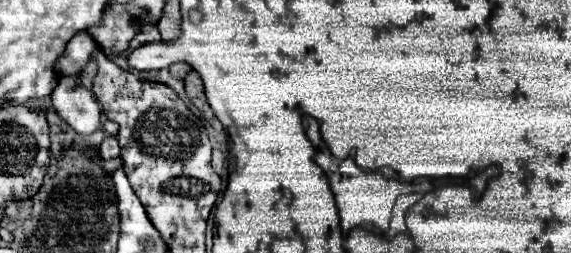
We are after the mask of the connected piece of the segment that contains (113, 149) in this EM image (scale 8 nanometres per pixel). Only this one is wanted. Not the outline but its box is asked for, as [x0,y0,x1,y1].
[99,136,119,160]

